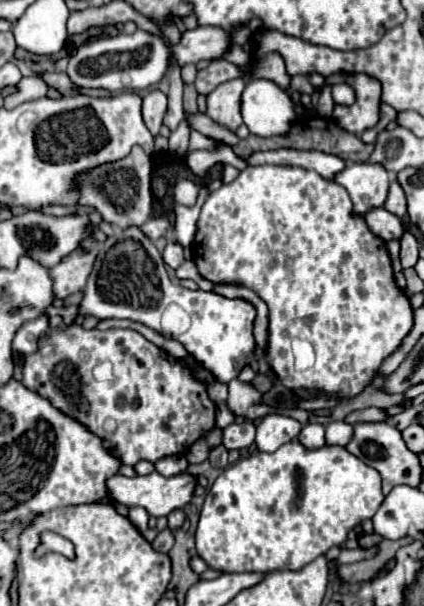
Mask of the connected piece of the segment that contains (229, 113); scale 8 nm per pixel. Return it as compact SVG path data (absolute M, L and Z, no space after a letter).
M241 78L219 84L207 96L207 116L221 126L237 130L243 124L241 114L239 114L243 88L245 88L245 80L241 80Z

